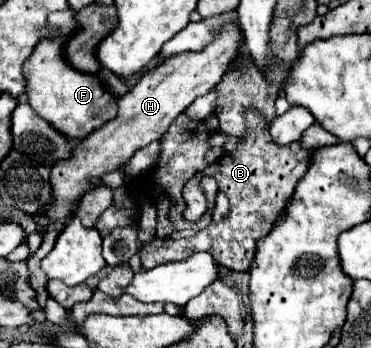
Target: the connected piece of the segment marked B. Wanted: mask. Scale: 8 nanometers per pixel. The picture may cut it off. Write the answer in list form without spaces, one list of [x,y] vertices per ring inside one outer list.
[[[247,113],[247,137],[239,141],[233,153],[223,153],[215,163],[207,165],[203,171],[217,179],[219,191],[229,199],[229,213],[221,223],[211,223],[191,239],[153,239],[143,245],[139,257],[143,269],[153,269],[167,261],[183,261],[193,253],[209,251],[215,261],[231,271],[247,271],[257,249],[257,241],[265,237],[273,225],[283,217],[287,203],[293,197],[297,181],[307,173],[311,163],[311,149],[303,149],[299,141],[291,145],[275,145],[271,141],[269,129],[263,129],[263,117],[259,113]]]

